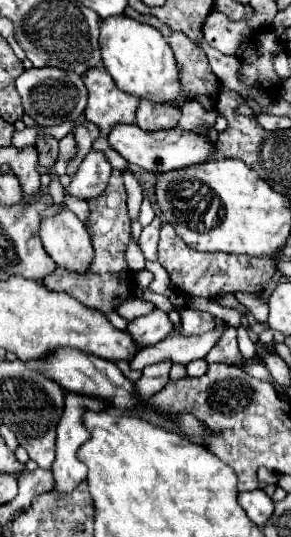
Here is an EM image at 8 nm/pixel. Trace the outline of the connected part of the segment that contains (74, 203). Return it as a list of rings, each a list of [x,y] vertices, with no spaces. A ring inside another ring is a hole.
[[[68,194],[64,196],[64,200],[66,200],[68,208],[70,208],[82,222],[86,222],[86,216],[88,216],[88,202],[84,202],[84,200],[76,200],[76,198],[68,198]]]

